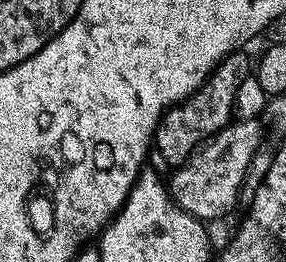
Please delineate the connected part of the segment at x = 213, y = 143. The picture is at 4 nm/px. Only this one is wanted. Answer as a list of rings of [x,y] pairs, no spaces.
[[[242,119],[229,123],[227,127],[223,127],[221,131],[218,131],[215,135],[211,136],[211,138],[209,138],[207,142],[203,144],[203,146],[197,149],[197,151],[185,161],[185,163],[179,164],[179,166],[177,166],[175,170],[173,170],[176,172],[174,172],[172,175],[172,183],[170,179],[170,190],[172,193],[172,198],[175,199],[176,204],[178,204],[182,210],[189,211],[192,216],[195,217],[195,219],[199,219],[201,221],[209,221],[208,219],[222,218],[223,215],[226,214],[232,206],[237,206],[238,200],[240,198],[240,189],[244,186],[244,178],[248,176],[248,170],[250,169],[252,158],[255,157],[256,152],[261,150],[262,147],[262,143],[260,143],[260,138],[263,137],[264,131],[262,128],[260,128],[260,125],[262,125],[260,119]]]

